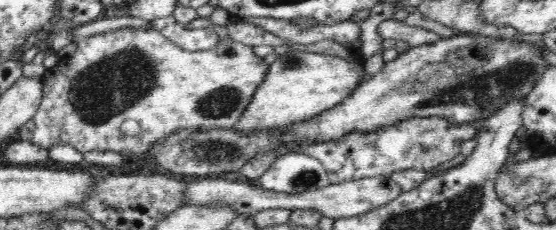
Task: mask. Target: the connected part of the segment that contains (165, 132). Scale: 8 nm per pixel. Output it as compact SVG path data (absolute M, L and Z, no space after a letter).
M197 17L193 22L187 25L189 30L195 29L211 29L214 28L217 36L220 37L220 42L217 46L209 48L209 50L199 50L195 52L189 52L183 50L180 46L177 46L174 42L171 42L168 38L165 38L158 30L154 28L150 29L137 29L131 27L125 27L123 29L115 31L107 31L106 33L99 33L93 36L77 39L76 51L72 55L67 55L60 58L61 62L52 68L47 69L42 74L43 81L43 98L41 106L37 110L37 114L31 122L27 122L23 128L19 130L21 139L23 141L30 141L35 145L51 149L54 145L64 143L69 146L73 146L77 151L81 153L91 151L101 152L117 152L125 158L126 161L133 160L135 156L143 158L151 151L151 146L157 142L157 140L163 140L167 136L171 136L176 130L207 130L207 129L231 129L239 118L242 118L247 106L250 106L251 97L254 95L255 90L263 82L266 77L269 65L263 61L263 58L253 53L253 47L241 44L236 40L230 38L230 34L227 33L226 26L214 25L208 17Z

